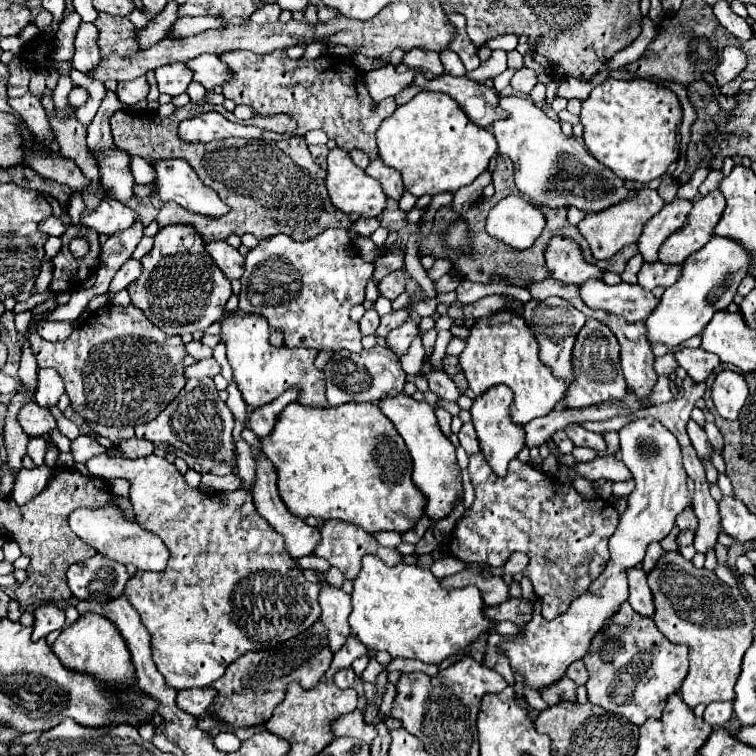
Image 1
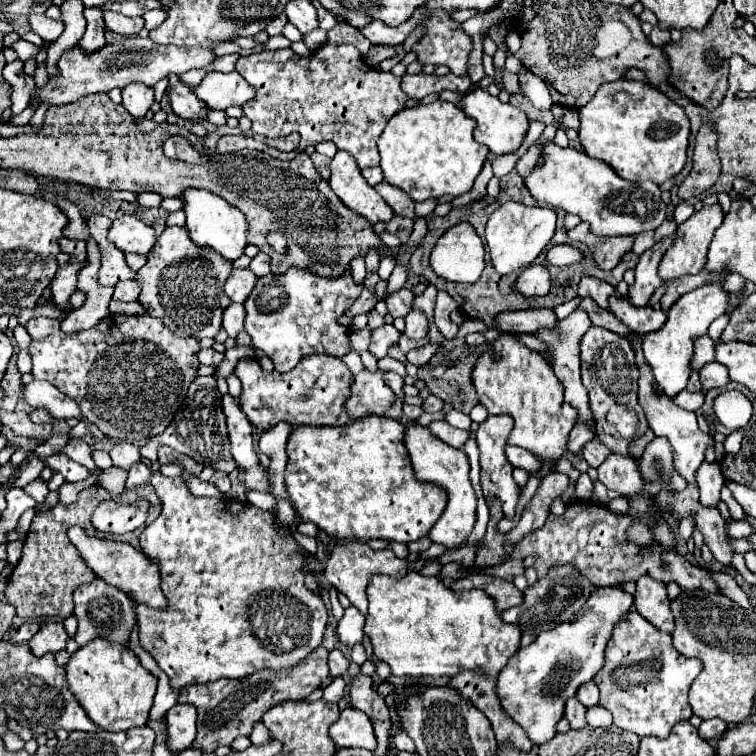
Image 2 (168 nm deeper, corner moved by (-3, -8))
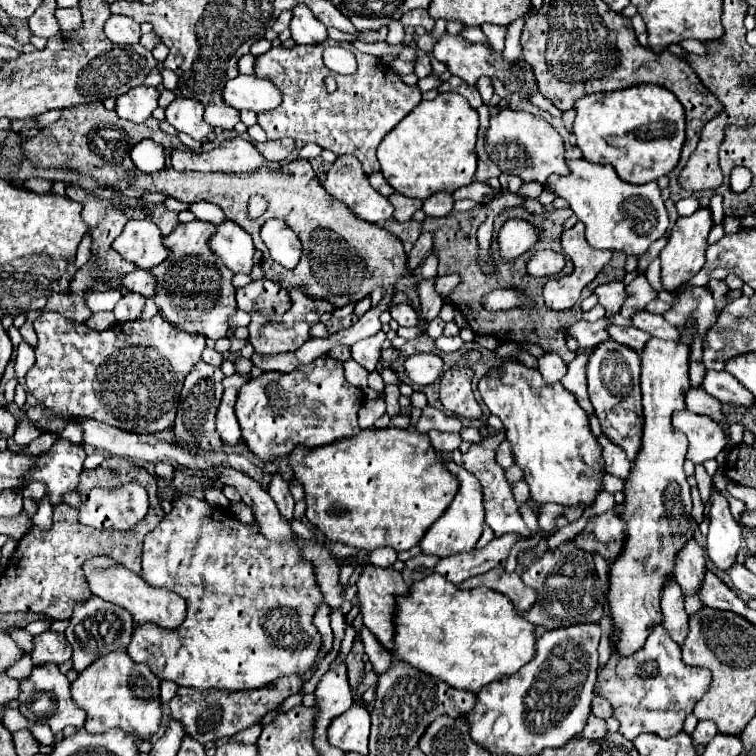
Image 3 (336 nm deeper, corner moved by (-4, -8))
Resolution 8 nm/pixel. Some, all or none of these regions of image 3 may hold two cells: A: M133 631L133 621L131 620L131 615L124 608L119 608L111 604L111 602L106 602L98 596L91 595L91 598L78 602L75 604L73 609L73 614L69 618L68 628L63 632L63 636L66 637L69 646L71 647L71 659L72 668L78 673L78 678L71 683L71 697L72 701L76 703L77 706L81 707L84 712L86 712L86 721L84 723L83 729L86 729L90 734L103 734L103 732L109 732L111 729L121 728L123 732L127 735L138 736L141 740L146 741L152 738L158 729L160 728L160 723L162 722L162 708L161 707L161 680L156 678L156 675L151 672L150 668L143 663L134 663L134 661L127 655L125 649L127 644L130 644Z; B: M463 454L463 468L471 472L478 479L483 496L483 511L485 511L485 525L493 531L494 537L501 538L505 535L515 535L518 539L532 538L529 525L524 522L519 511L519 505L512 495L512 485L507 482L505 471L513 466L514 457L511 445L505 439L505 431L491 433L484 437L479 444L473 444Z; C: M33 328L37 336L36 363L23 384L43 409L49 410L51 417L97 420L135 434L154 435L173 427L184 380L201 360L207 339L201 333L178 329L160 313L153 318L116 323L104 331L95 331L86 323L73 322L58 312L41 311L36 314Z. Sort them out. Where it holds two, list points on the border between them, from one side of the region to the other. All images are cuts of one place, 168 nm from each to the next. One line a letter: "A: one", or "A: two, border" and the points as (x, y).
A: two, border (124, 649), (106, 652), (78, 673)
B: two, border (504, 438), (498, 445), (496, 457), (497, 464), (504, 471)
C: one

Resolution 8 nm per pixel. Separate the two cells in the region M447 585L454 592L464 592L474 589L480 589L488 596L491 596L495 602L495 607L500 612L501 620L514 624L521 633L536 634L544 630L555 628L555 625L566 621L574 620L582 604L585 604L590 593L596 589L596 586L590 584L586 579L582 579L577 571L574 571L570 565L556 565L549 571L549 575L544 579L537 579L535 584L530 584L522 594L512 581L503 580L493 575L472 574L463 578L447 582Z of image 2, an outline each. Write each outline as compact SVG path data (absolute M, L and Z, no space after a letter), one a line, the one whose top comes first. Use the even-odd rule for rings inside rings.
M556 565L549 571L549 575L544 579L537 579L535 584L530 584L524 592L524 600L517 606L512 606L508 610L500 613L501 620L514 624L521 633L536 634L544 630L555 628L555 625L566 621L574 620L582 604L585 604L590 593L596 586L590 584L586 579L582 579L577 571L570 565Z
M472 574L463 578L447 582L447 585L454 592L464 592L474 589L480 589L488 596L491 596L495 602L498 612L508 610L512 606L521 604L524 600L522 594L512 581L503 580L493 575Z

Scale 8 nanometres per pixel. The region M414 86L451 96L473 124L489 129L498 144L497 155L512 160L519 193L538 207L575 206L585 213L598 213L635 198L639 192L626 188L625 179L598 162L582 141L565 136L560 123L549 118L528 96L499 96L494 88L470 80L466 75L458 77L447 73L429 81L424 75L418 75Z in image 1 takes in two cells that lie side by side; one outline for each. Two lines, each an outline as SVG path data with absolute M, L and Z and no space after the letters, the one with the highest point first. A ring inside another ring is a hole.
M443 73L429 81L424 75L418 75L414 86L451 96L472 123L484 129L489 129L493 122L507 119L509 115L500 106L499 93L494 88L470 80L466 75L458 77Z
M528 96L499 97L500 106L509 115L493 122L489 132L498 144L497 155L512 160L515 184L529 202L541 208L575 206L585 213L598 213L637 196L638 189L626 188L625 179L598 162L582 141L565 136L560 123L549 118Z

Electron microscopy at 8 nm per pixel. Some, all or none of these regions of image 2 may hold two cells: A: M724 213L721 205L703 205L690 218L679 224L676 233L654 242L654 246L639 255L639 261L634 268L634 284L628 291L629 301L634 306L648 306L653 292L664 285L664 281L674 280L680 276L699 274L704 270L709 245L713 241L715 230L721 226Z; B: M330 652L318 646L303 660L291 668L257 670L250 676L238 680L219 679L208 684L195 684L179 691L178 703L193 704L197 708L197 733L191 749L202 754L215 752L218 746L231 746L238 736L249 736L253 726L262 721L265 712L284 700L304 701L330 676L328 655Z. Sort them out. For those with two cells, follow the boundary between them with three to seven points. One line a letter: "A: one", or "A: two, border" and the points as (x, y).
A: two, border (676, 233), (674, 242), (664, 252), (657, 266), (658, 276), (663, 281)
B: one

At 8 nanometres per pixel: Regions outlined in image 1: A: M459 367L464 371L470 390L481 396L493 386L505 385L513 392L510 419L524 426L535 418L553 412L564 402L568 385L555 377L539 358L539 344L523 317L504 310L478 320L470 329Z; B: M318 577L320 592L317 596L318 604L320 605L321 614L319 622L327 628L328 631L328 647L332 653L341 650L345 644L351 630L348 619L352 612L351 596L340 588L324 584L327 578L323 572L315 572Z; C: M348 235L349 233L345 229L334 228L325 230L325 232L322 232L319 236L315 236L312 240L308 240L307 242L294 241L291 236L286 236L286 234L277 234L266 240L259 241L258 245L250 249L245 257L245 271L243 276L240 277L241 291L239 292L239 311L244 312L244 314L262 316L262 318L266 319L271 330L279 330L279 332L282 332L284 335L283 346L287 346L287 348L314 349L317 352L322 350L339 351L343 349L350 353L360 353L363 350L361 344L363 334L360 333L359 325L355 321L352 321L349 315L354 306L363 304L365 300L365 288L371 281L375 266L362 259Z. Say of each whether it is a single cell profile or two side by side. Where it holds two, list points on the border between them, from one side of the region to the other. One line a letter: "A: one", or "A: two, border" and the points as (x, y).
A: one
B: one
C: one

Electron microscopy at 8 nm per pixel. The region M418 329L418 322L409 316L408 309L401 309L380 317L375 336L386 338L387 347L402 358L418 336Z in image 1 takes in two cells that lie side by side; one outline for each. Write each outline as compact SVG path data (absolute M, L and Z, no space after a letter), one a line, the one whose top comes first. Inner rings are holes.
M401 309L390 312L389 314L386 314L386 316L382 316L382 318L380 317L375 336L386 338L389 332L402 326L402 324L405 323L405 320L408 319L408 315L408 309Z
M408 315L408 319L405 320L402 326L392 330L386 336L387 347L394 351L399 358L402 358L409 346L411 346L410 344L412 344L414 338L418 336L418 329L418 322Z

